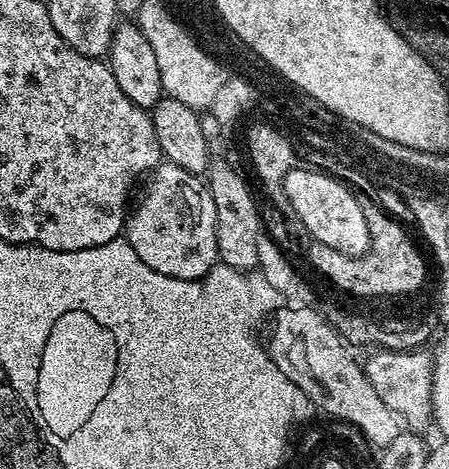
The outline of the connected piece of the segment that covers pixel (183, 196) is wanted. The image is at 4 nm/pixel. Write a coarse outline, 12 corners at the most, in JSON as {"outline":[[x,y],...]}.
{"outline":[[163,163],[125,239],[152,271],[198,281],[219,264],[216,203]]}

